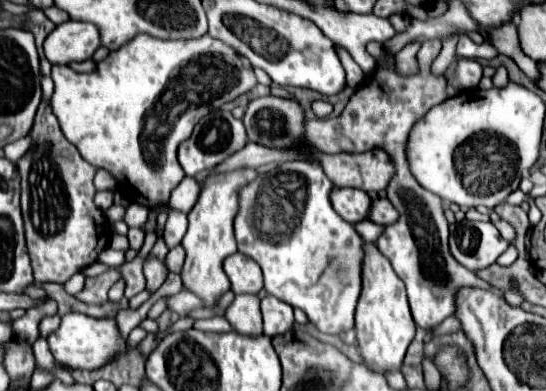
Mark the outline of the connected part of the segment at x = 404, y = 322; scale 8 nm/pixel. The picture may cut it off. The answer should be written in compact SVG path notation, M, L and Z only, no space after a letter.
M365 242L363 254L365 254L361 266L363 290L355 312L355 332L359 350L365 364L371 366L375 372L399 370L405 350L415 336L415 322L407 304L405 284L403 280L399 280L399 276L391 268L391 262L377 250L375 244Z

